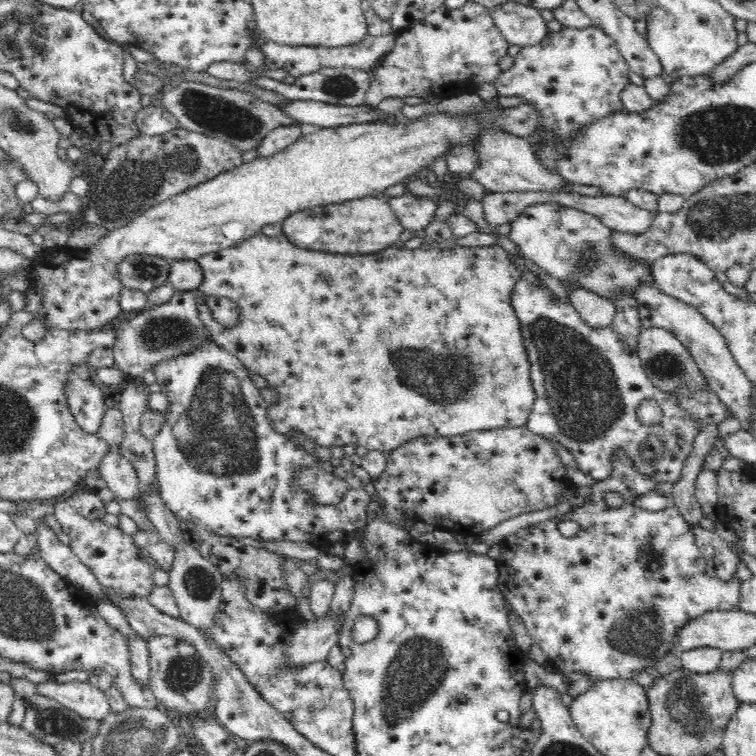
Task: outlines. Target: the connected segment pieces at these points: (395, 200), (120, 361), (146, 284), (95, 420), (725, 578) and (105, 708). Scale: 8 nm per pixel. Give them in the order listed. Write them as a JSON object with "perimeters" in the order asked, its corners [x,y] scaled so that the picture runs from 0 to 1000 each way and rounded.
{"perimeters":[[[[541,254],[526,261],[513,261],[513,267],[534,304],[542,307],[562,303],[574,291],[579,272],[566,261],[545,258]]],[[[262,384],[231,385],[222,399],[190,407],[172,423],[153,426],[152,454],[148,458],[152,481],[164,496],[171,495],[185,503],[188,495],[201,489],[206,481],[241,468],[254,468],[254,463],[262,463],[283,451],[262,411],[262,399],[275,399],[278,396],[278,392]]],[[[169,339],[156,352],[156,360],[163,378],[194,388],[221,374],[225,348],[209,339]]],[[[101,497],[89,508],[89,530],[107,567],[124,574],[132,566],[142,525],[122,503]]],[[[921,696],[915,704],[935,743],[934,758],[955,770],[971,770],[978,742],[974,731],[944,701],[934,702],[927,696]]],[[[67,898],[50,905],[50,917],[66,921],[114,952],[135,952],[146,943],[139,914],[115,899],[77,903]]]]}

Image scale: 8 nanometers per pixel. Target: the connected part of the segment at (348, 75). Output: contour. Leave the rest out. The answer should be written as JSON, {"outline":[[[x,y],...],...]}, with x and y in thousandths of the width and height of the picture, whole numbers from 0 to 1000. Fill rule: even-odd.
{"outline":[[[423,90],[418,95],[403,98],[392,103],[385,112],[356,103],[349,99],[344,103],[333,103],[329,111],[352,116],[366,123],[380,132],[397,134],[410,132],[418,135],[429,135],[433,138],[447,138],[455,140],[474,140],[483,135],[484,122],[487,122],[488,111],[491,110],[492,97],[481,95],[471,90]]]}

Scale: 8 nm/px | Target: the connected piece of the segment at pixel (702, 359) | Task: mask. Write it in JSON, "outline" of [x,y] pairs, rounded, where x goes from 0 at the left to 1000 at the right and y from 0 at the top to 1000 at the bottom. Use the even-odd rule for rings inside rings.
{"outline":[[[854,369],[845,372],[845,377],[837,384],[837,390],[844,401],[849,434],[873,433],[889,438],[905,454],[915,472],[921,475],[940,516],[951,524],[960,540],[967,542],[967,548],[976,553],[981,566],[992,569],[993,504],[972,478],[955,440],[942,427],[938,427],[919,405],[882,390],[862,372]]]}

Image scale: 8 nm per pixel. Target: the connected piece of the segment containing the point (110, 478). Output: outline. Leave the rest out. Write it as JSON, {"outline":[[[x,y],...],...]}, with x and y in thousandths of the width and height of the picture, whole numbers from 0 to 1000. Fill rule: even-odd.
{"outline":[[[156,590],[146,593],[146,598],[135,606],[130,620],[153,660],[179,659],[183,640],[181,627],[172,610],[157,602]]]}

